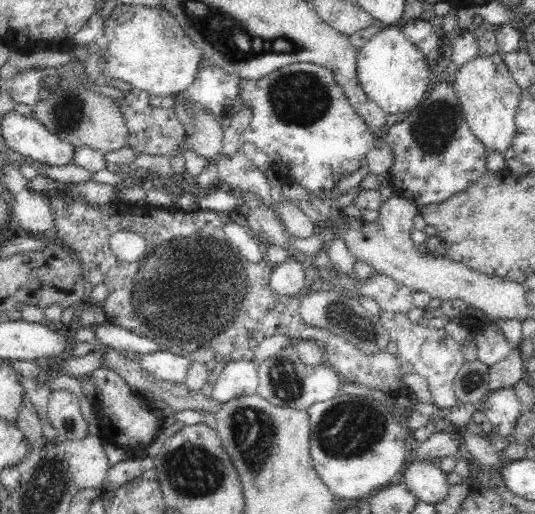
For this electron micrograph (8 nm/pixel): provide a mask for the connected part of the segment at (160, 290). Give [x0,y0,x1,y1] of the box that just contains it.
[46,195,409,398]

